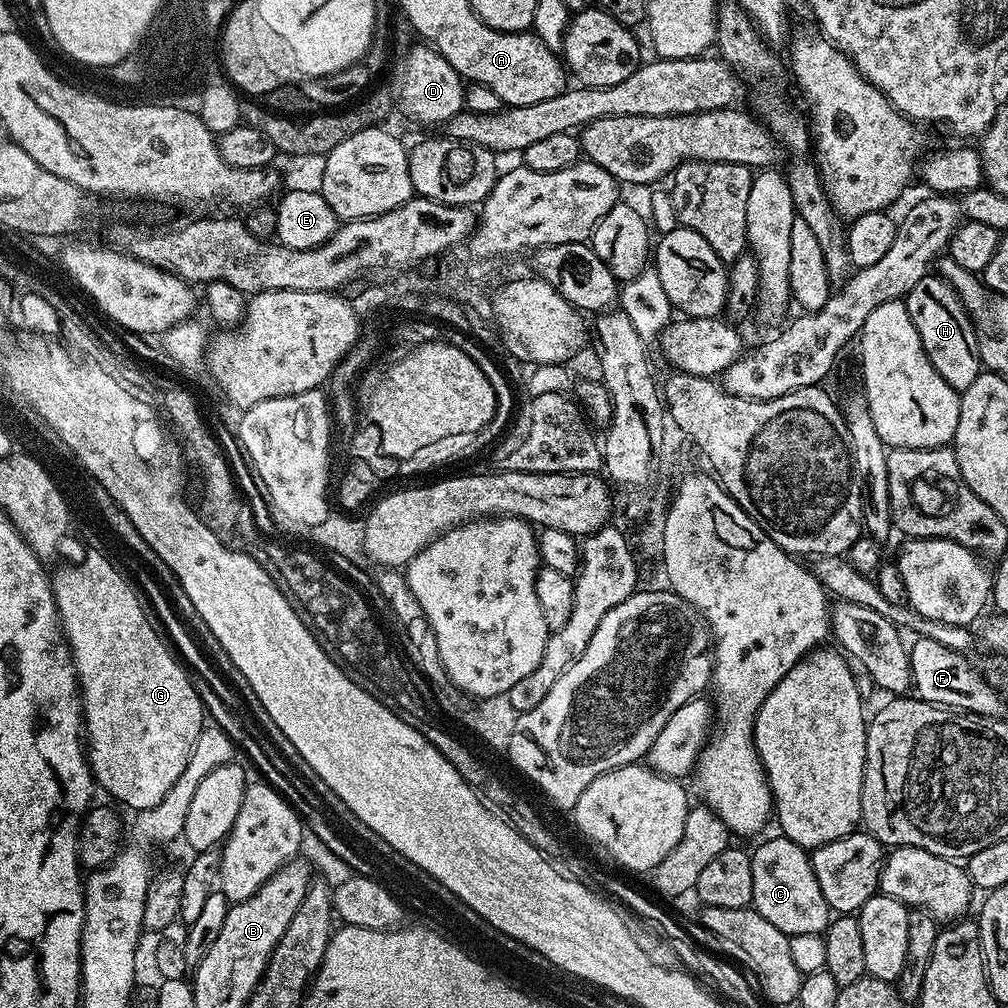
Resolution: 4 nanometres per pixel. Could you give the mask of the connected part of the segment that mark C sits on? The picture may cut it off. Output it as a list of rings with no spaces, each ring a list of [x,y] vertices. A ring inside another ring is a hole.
[[[777,835],[777,840],[760,844],[751,853],[753,868],[753,896],[751,907],[756,909],[766,922],[778,926],[786,935],[823,934],[828,931],[830,909],[822,898],[822,886],[814,878],[809,853],[799,848],[787,836]]]

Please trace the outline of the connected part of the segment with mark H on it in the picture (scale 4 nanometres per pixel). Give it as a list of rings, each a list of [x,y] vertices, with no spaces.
[[[929,274],[914,286],[903,299],[906,310],[910,314],[910,322],[914,322],[914,330],[918,330],[918,338],[922,338],[922,346],[938,374],[950,382],[950,386],[962,393],[978,378],[982,371],[980,363],[980,339],[976,337],[976,328],[962,306],[958,294],[948,285],[948,281],[939,274]]]

